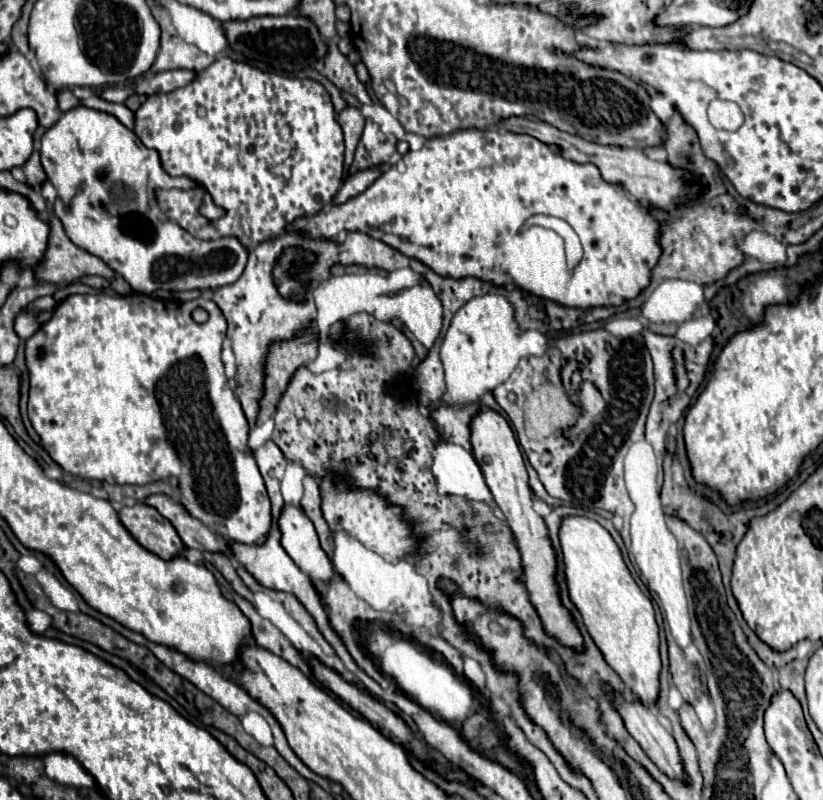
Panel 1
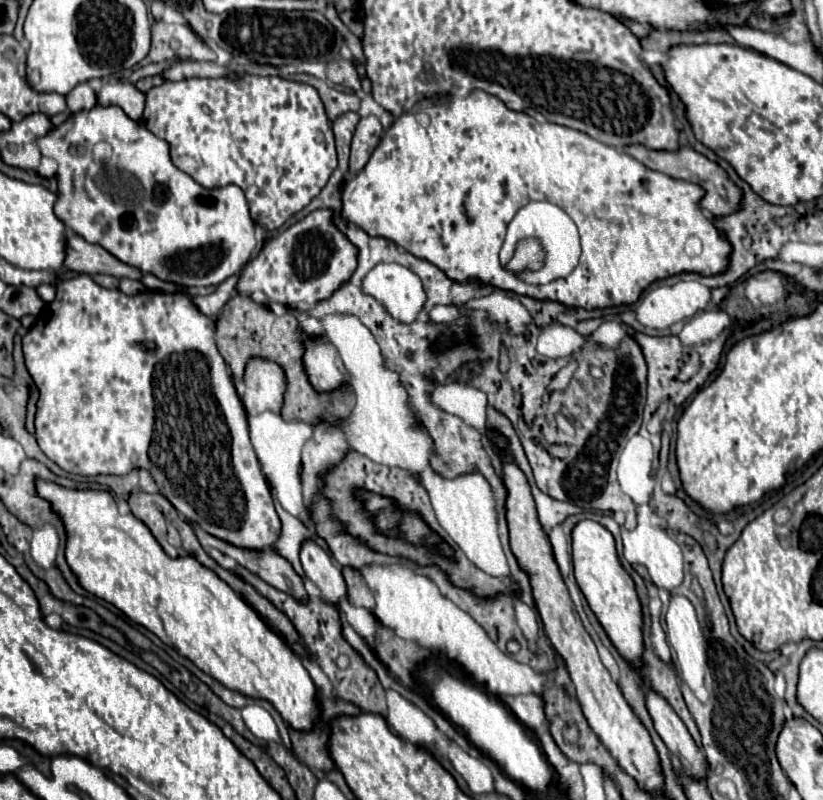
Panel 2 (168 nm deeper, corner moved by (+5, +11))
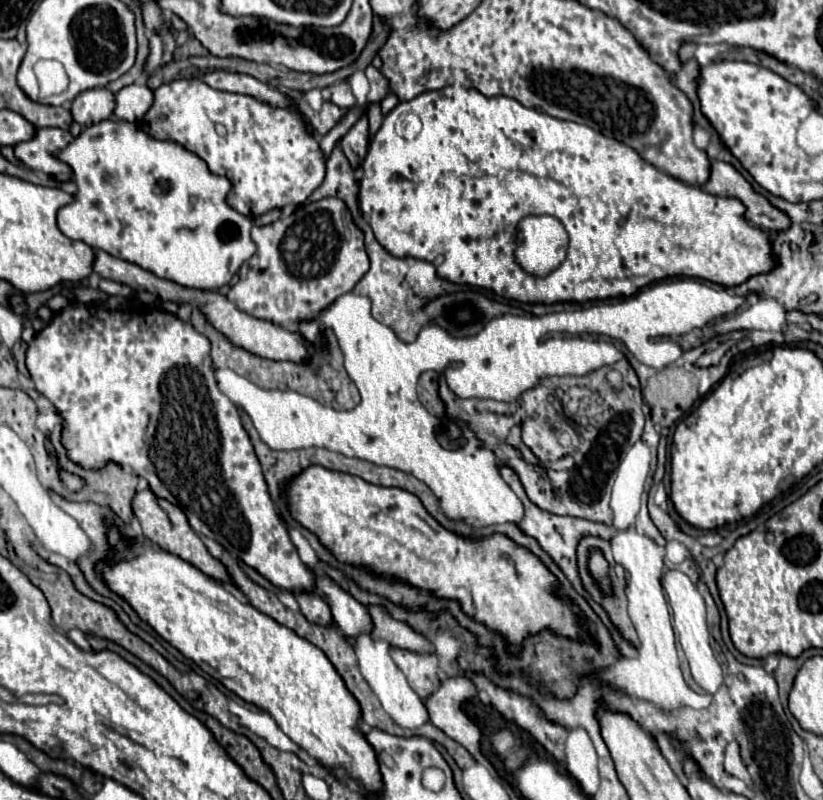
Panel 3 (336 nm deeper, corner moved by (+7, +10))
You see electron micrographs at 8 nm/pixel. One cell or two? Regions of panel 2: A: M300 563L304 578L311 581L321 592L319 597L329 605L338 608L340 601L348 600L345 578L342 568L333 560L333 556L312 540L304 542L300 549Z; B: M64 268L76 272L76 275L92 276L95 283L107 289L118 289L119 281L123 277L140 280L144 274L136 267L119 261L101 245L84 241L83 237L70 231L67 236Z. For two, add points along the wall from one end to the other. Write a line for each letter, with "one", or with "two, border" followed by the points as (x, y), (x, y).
A: one
B: two, border (91, 275), (95, 273), (111, 274), (119, 280)

